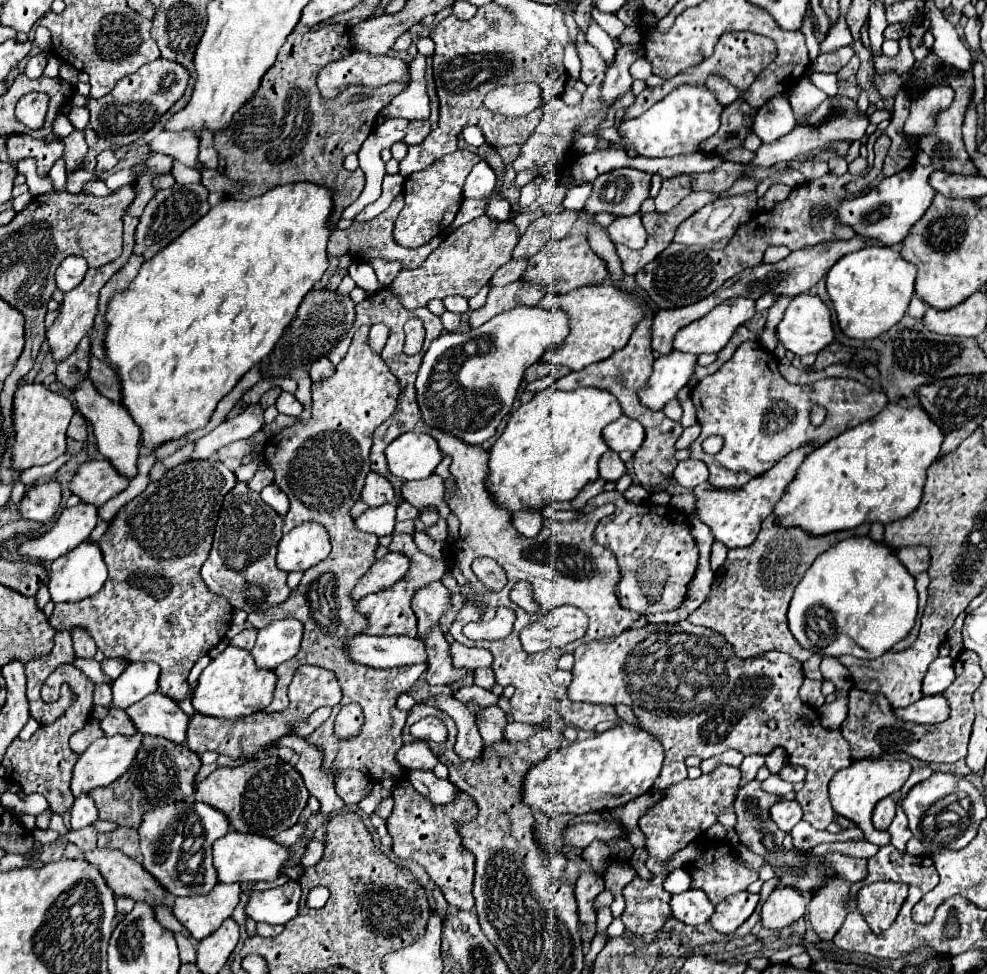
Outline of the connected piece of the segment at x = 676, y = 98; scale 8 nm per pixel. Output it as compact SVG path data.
M680 85L640 117L620 121L618 131L624 145L634 147L638 155L644 157L674 157L682 153L694 153L704 139L718 131L722 109L724 107L706 87Z

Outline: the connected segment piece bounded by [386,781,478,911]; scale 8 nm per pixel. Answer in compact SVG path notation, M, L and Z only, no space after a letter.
M410 781L398 783L398 787L392 793L394 797L394 811L390 813L386 827L392 835L392 853L400 859L412 859L418 865L424 867L424 871L430 875L430 879L442 889L446 901L462 911L474 909L474 897L472 897L472 881L474 881L474 855L464 849L460 827L464 823L470 823L478 815L478 805L470 795L462 793L462 799L458 803L452 803L450 807L438 807L426 801L422 795L414 791Z

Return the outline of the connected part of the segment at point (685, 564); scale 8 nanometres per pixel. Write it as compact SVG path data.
M616 495L614 505L616 505L616 511L598 523L594 531L594 541L610 549L618 557L618 563L622 567L622 583L618 583L618 599L622 607L638 611L640 615L672 611L680 607L680 603L686 597L688 583L696 575L700 551L696 547L696 541L690 535L688 525L684 521L678 521L678 509L670 505L652 505L646 509L646 503L634 505L634 503L628 503L622 495Z

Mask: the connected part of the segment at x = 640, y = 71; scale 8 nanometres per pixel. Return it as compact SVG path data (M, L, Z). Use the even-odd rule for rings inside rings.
M642 57L642 59L638 59L638 61L632 63L630 73L632 73L634 79L642 79L642 81L646 81L648 77L654 75L654 73L652 73L652 63L650 63L646 57Z

